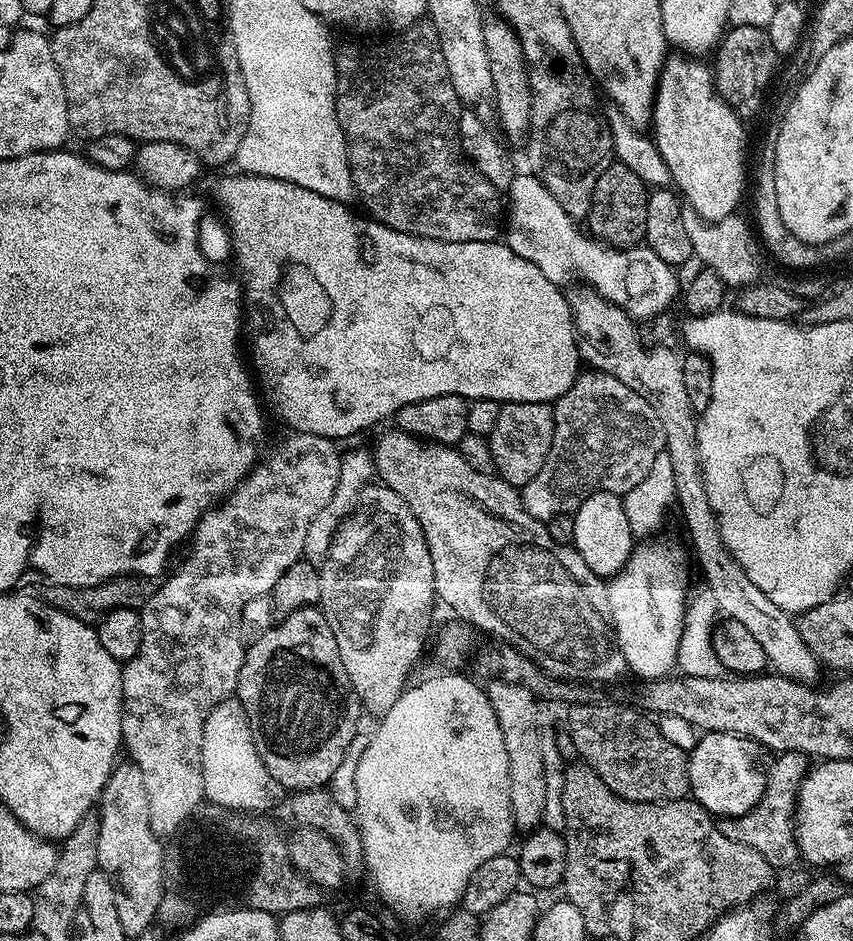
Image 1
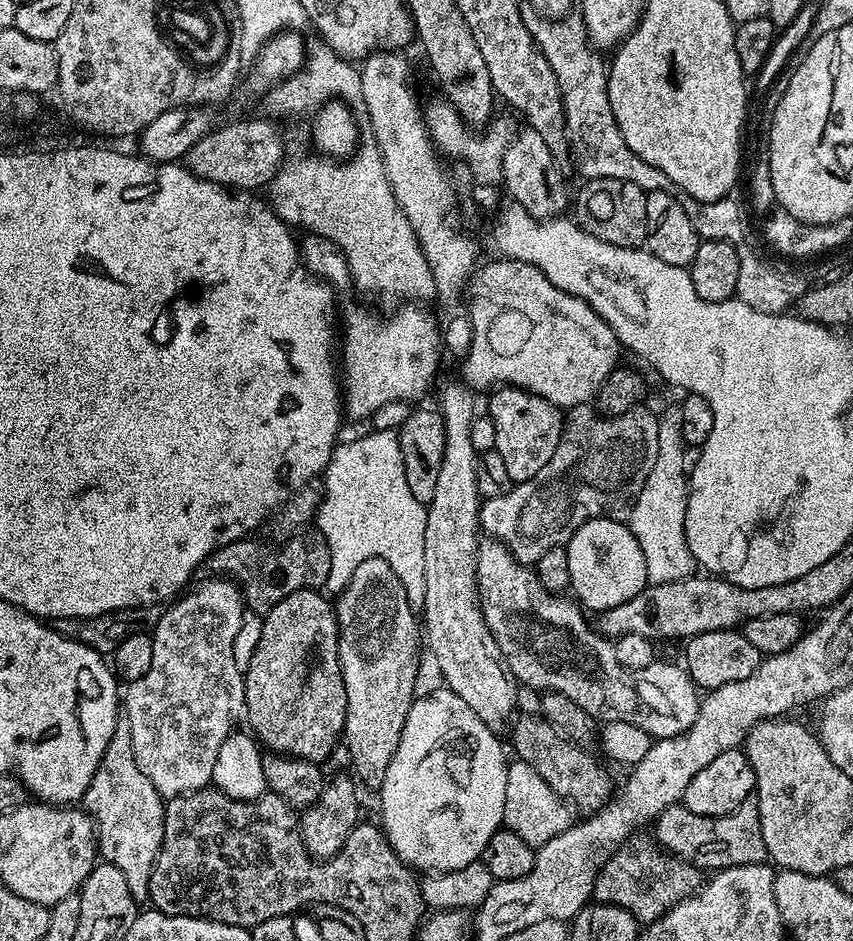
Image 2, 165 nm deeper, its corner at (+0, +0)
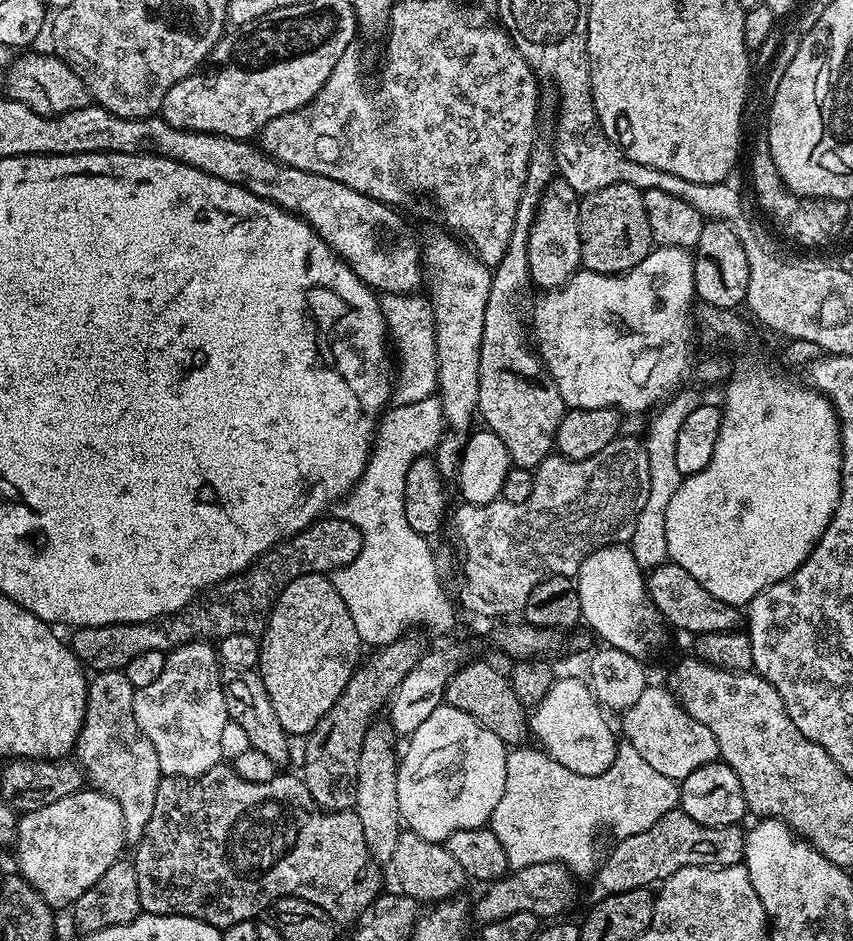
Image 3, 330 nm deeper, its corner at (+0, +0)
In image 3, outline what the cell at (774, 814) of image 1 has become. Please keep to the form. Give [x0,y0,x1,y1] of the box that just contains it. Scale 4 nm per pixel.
[589,810,745,902]

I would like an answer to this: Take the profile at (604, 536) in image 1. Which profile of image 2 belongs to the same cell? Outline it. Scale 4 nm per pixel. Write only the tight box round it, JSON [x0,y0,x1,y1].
[566,516,647,612]

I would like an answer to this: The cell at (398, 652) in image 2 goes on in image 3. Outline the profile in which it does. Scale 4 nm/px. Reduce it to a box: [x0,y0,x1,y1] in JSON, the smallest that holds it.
[356,722,402,865]

